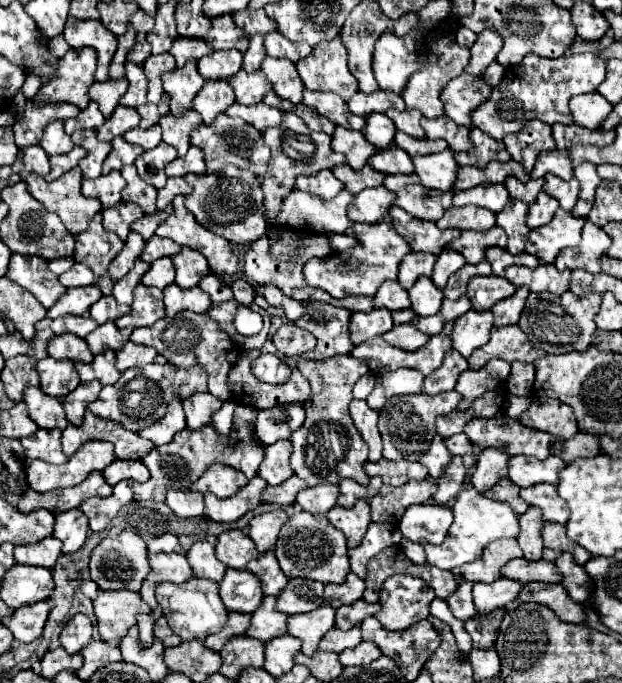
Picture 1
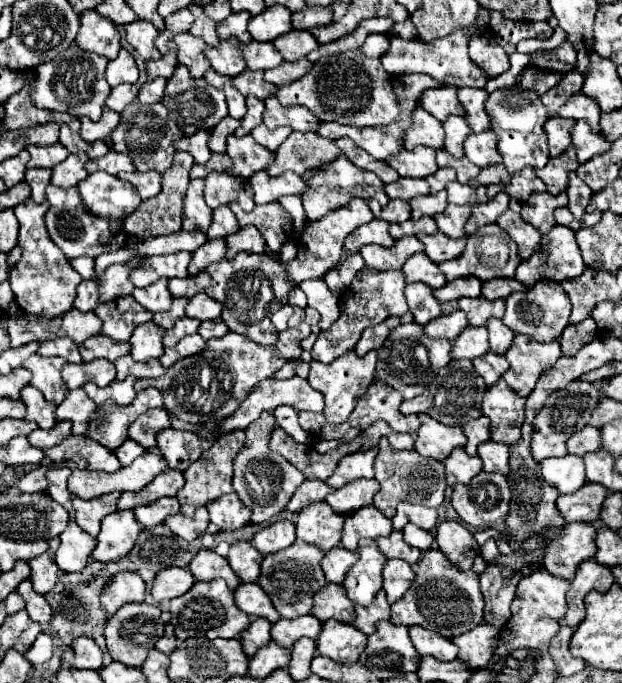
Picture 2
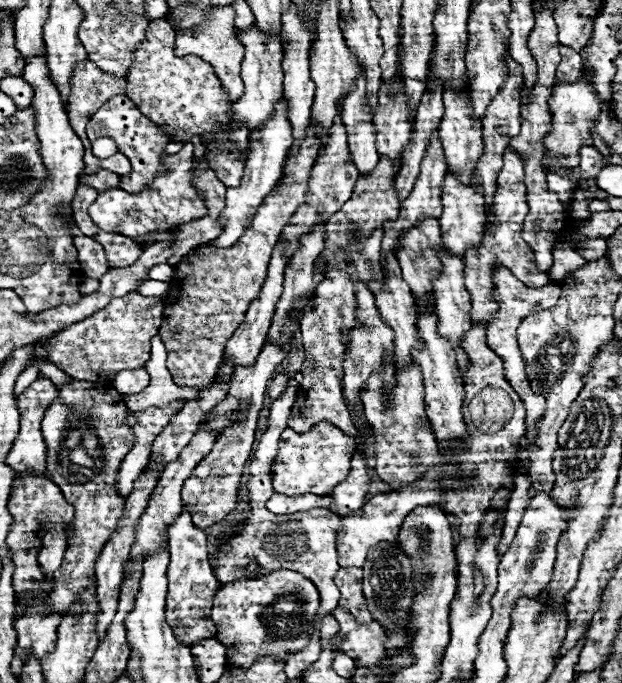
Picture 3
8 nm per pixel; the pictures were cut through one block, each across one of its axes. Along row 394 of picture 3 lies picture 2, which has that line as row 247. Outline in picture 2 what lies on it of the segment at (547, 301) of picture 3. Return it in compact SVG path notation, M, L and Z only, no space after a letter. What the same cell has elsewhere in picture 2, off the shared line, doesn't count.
M506 210L500 218L498 218L498 224L510 234L510 238L518 244L518 252L520 256L526 260L528 256L532 256L532 250L536 250L540 246L540 240L542 240L542 234L528 222L522 220L520 214L512 212L512 210Z

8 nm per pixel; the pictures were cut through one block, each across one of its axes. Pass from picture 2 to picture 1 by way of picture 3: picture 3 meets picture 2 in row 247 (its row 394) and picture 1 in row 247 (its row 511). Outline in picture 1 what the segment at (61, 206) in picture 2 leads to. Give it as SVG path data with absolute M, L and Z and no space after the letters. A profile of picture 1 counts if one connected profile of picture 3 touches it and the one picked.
M100 212L94 216L86 232L74 236L74 242L76 242L74 260L86 264L96 278L102 278L108 274L110 262L118 256L118 252L124 246L124 242L118 236L104 232Z

